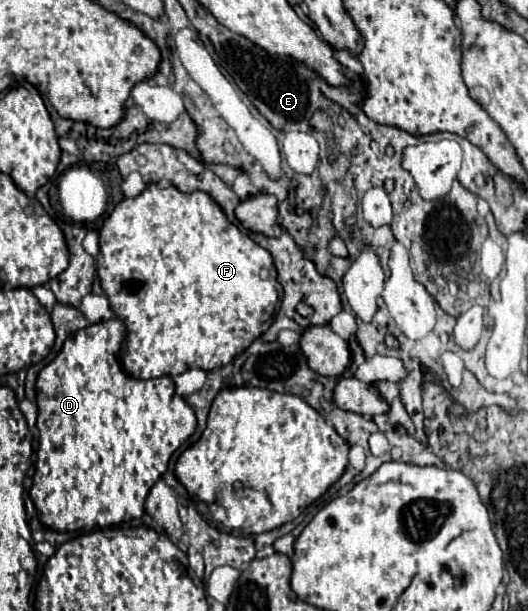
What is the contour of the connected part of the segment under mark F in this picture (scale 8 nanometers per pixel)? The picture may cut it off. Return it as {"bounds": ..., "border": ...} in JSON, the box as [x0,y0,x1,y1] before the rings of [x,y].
{"bounds":[96,183,284,379],"border":[[[148,183],[146,189],[138,197],[124,199],[122,203],[118,203],[114,207],[114,211],[104,221],[104,227],[100,231],[100,253],[96,257],[96,271],[98,271],[98,279],[102,283],[102,289],[104,289],[106,297],[110,299],[112,311],[126,325],[126,339],[120,347],[120,363],[122,363],[124,371],[136,379],[156,379],[162,375],[176,377],[182,371],[188,371],[194,367],[212,371],[216,367],[228,365],[236,355],[240,355],[246,347],[250,347],[252,341],[256,341],[258,337],[262,337],[268,331],[268,327],[274,323],[274,317],[278,313],[282,293],[284,293],[282,285],[276,279],[278,273],[276,273],[274,259],[264,247],[254,243],[246,233],[242,233],[234,223],[230,223],[222,211],[222,207],[218,207],[218,203],[210,195],[206,195],[204,191],[182,193],[174,185],[160,187],[156,183]]]}

